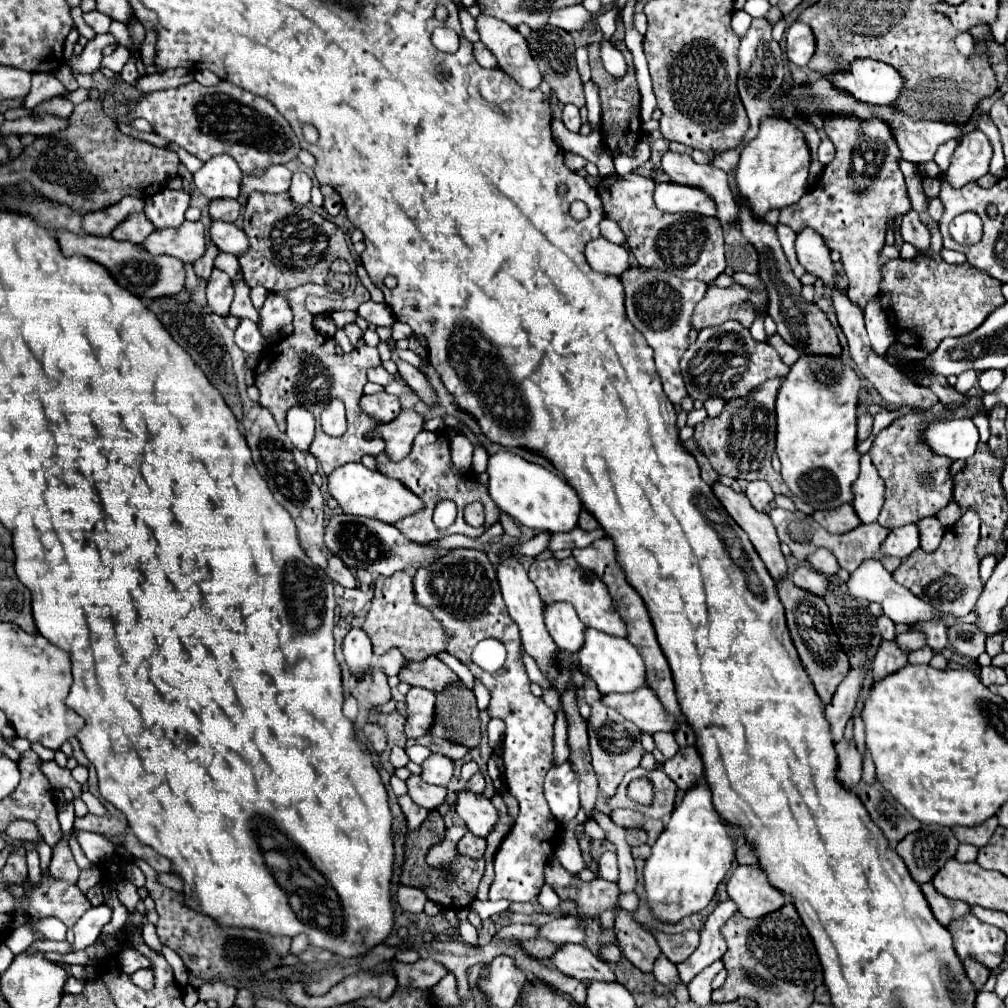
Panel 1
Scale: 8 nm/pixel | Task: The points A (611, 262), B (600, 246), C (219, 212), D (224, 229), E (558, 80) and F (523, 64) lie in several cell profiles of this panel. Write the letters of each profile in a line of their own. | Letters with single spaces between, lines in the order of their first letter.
A B
C
D
E
F

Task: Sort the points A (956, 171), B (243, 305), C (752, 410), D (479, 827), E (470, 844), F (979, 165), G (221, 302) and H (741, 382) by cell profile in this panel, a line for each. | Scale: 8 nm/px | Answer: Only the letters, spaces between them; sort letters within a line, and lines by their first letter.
A F
B
C
D
E
G
H

